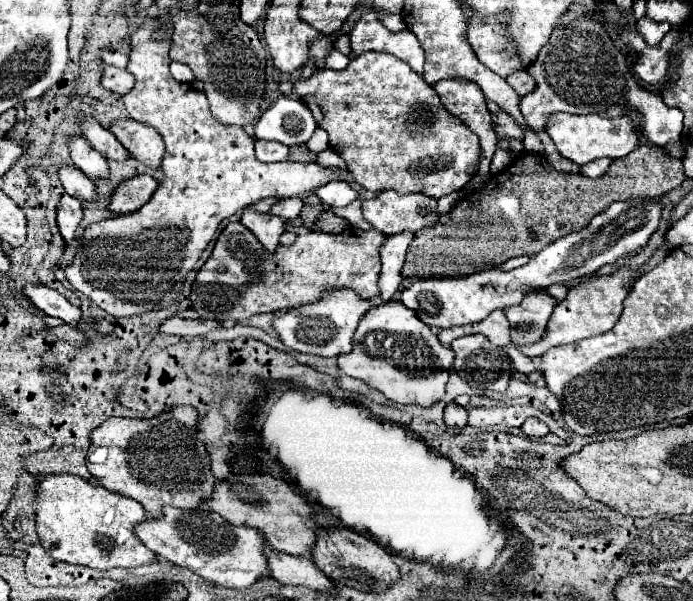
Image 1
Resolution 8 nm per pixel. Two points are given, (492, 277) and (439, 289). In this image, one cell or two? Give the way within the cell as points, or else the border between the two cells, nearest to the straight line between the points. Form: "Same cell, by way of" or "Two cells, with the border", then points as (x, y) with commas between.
Same cell, by way of (484, 278)

